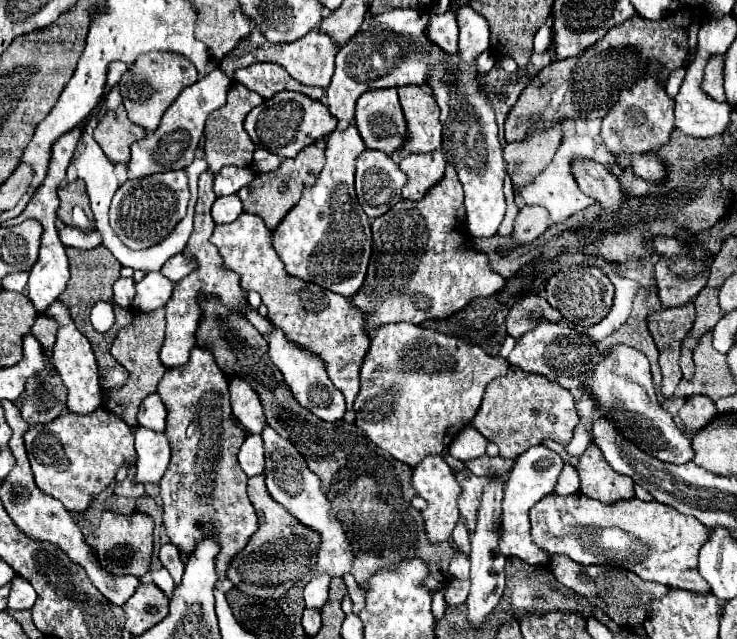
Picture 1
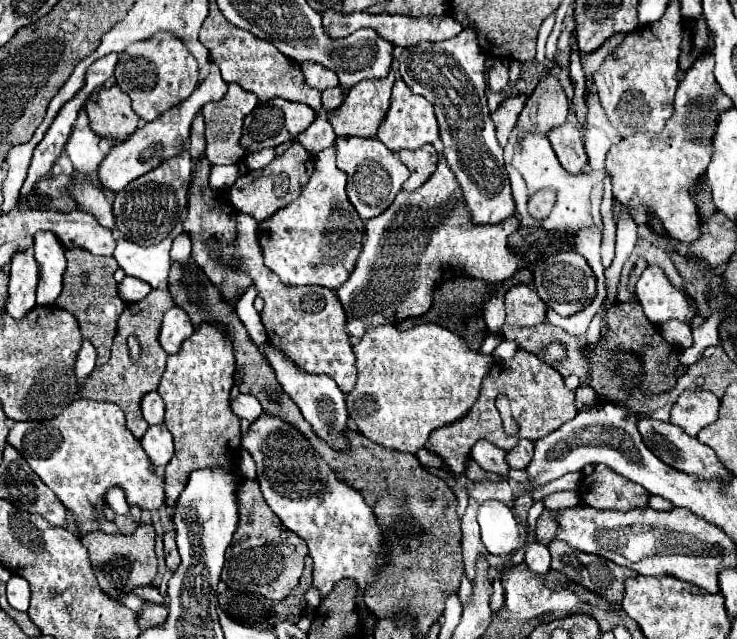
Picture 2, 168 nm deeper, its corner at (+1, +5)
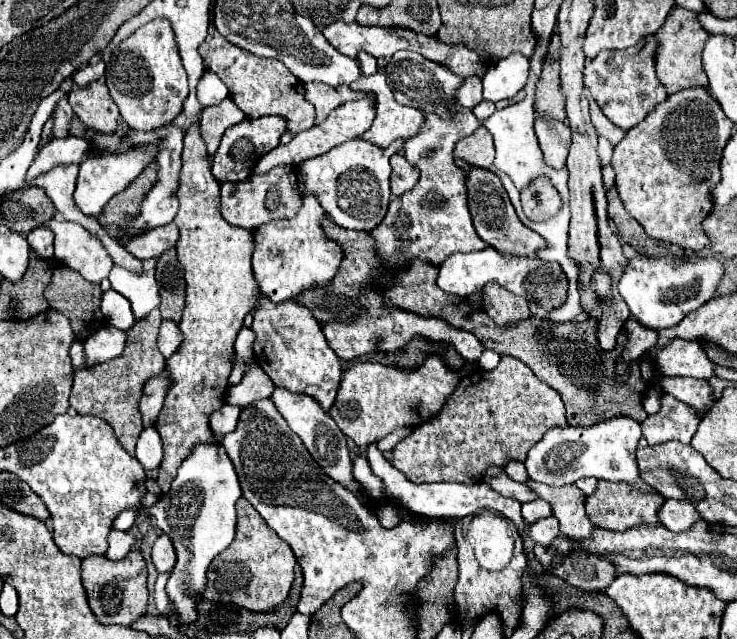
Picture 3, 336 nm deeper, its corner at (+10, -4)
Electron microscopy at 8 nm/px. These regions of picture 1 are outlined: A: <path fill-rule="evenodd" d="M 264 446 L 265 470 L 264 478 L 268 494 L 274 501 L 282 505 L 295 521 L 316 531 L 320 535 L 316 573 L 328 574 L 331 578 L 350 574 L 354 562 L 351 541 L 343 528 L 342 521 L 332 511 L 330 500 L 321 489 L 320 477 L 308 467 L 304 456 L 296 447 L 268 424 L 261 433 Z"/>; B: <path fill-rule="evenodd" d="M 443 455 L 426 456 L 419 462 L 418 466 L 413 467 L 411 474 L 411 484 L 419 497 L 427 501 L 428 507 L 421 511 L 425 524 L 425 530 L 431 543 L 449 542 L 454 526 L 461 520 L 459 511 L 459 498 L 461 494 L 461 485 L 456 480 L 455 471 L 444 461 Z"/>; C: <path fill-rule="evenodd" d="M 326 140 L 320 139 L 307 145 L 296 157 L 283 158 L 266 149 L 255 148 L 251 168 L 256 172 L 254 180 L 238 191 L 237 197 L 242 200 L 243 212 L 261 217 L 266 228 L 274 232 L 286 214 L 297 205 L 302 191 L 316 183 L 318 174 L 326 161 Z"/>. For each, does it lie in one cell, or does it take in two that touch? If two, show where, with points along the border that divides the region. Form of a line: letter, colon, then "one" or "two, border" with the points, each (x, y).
A: one
B: one
C: two, border (283, 158), (280, 164), (273, 170), (256, 173)

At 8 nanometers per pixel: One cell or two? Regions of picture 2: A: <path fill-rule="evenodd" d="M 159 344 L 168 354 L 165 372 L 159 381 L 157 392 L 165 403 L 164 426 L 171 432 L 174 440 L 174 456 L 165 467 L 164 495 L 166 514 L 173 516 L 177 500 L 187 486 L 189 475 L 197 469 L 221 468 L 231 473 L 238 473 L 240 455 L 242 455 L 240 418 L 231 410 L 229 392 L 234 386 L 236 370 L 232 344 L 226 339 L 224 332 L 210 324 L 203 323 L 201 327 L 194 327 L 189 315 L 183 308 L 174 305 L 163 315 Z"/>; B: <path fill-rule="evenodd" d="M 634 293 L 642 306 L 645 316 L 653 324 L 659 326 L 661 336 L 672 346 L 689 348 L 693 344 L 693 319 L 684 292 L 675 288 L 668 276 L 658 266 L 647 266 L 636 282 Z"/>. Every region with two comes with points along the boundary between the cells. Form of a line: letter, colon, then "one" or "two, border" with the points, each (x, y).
A: two, border (196, 327), (180, 345), (179, 349), (175, 353), (168, 355)
B: two, border (690, 324), (673, 318), (658, 325)

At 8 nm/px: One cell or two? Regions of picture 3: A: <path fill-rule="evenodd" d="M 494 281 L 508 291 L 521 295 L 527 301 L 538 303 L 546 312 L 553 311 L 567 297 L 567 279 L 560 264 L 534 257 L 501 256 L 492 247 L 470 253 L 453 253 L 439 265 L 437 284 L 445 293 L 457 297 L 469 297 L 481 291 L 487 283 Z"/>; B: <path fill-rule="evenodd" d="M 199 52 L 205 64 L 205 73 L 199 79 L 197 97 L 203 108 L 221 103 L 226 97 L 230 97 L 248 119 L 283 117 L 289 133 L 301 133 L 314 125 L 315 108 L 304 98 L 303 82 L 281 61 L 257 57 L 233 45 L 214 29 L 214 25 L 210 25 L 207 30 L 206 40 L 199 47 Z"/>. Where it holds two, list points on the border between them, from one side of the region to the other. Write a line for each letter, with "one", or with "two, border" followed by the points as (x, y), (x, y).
A: one
B: two, border (205, 70), (211, 70), (220, 79), (226, 87), (229, 96)

